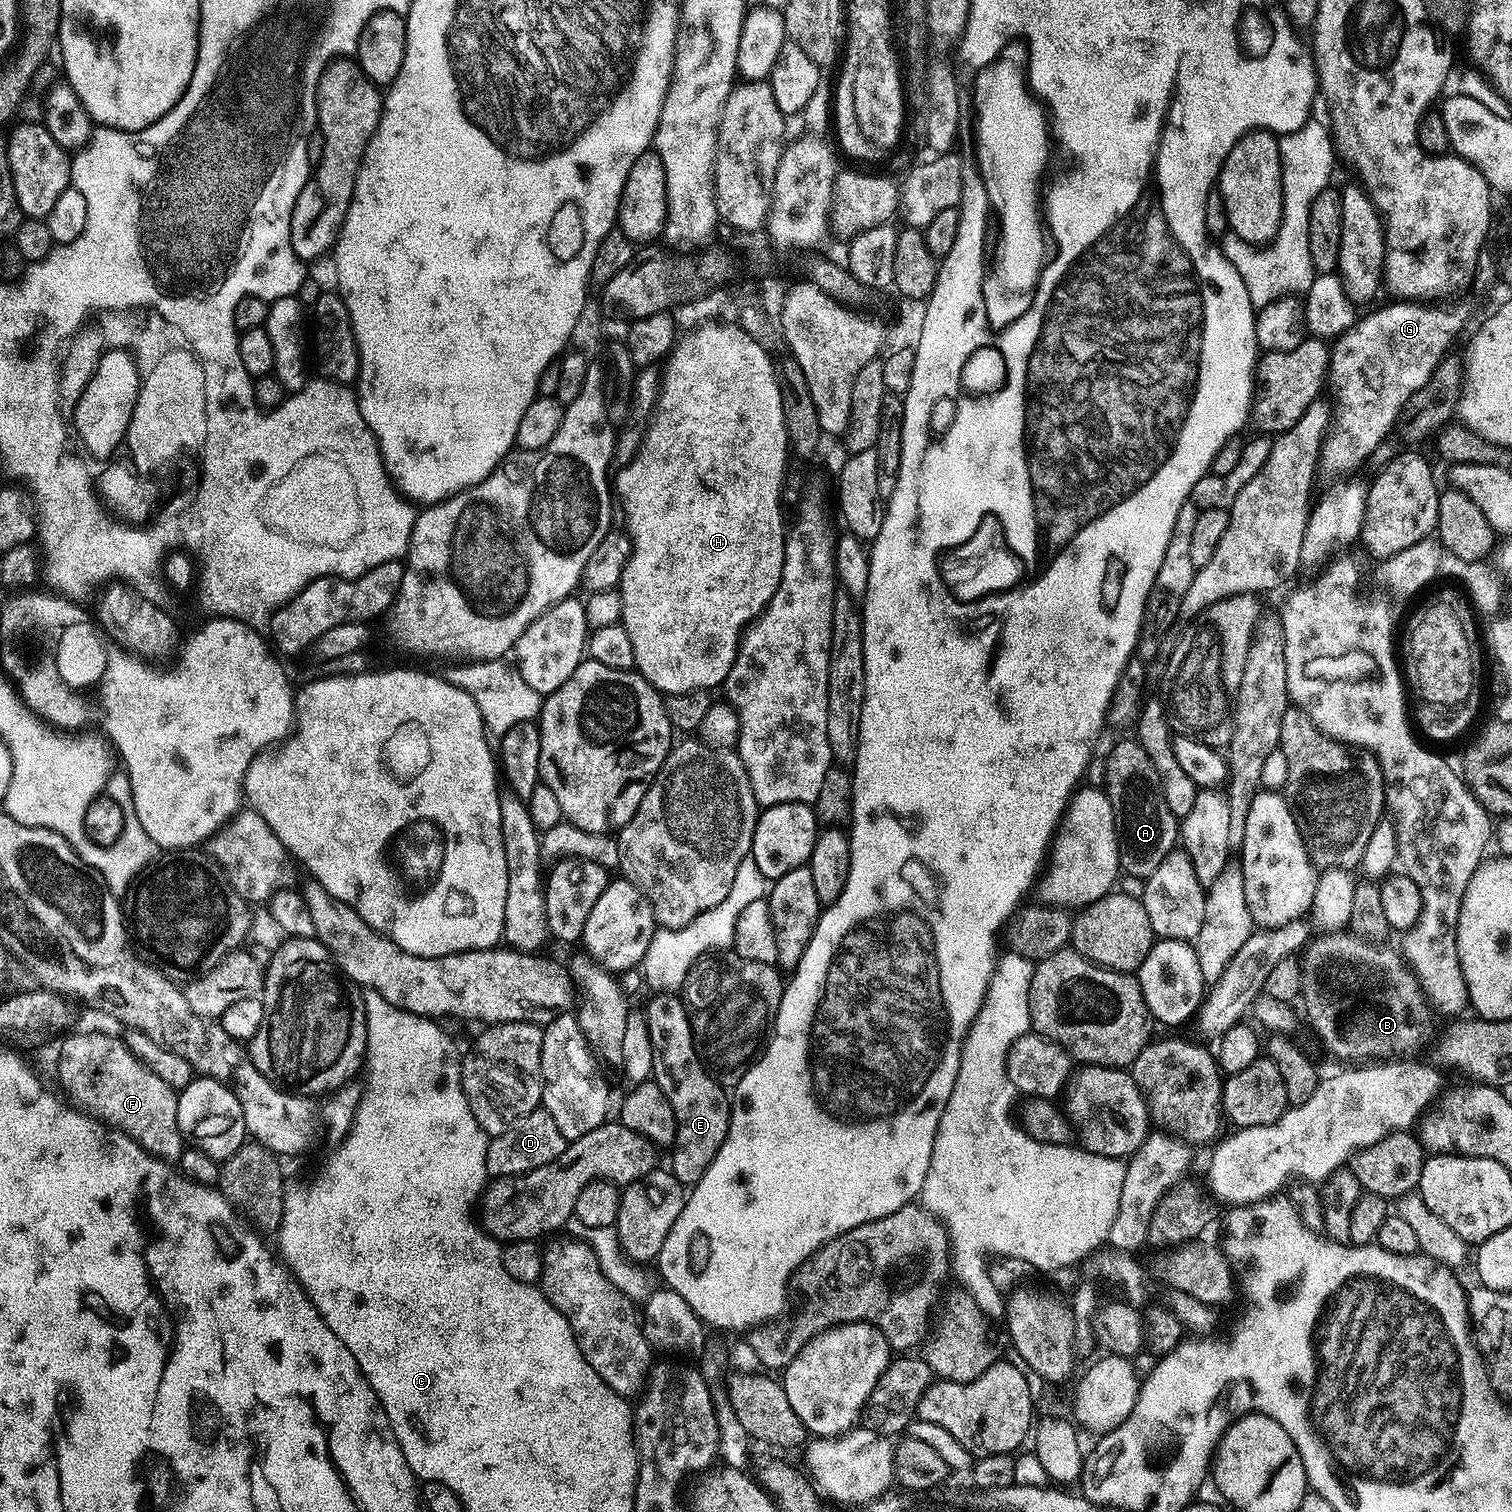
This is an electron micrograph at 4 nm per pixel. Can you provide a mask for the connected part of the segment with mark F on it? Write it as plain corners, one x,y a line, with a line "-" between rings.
75,1032
59,1041
60,1057
56,1060
56,1072
64,1087
63,1095
88,1115
126,1133
150,1155
169,1162
179,1161
186,1141
178,1126
177,1089
166,1086
166,1082
162,1082
154,1070
147,1068
124,1045
119,1035

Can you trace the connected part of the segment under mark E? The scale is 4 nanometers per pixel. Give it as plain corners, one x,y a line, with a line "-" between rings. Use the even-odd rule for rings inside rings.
656,992
650,996
652,997
649,998
648,1005
642,1008
642,1017
645,1027
648,1028
652,1047
651,1079
662,1090
662,1094
666,1094
676,1119
676,1143
670,1148
670,1153
672,1152
670,1171
674,1178
678,1178
680,1184
691,1186
699,1182
702,1174
706,1174
710,1162
714,1162
722,1142
728,1137
728,1127
732,1117
730,1096
696,1056
696,1047
692,1041
692,1027
688,1021
688,1010
684,1007
683,999
671,992

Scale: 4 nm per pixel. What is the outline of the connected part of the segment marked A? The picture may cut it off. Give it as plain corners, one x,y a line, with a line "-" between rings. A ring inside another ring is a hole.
1135,738
1120,740
1108,752
1104,760
1103,787
1110,798
1110,806
1114,810
1114,826
1116,837
1120,843
1120,866
1127,875
1145,878
1162,866
1162,858
1174,851
1178,844
1178,817
1170,814
1170,806
1159,794
1160,779
1154,770
1154,762
1142,750
1140,741

